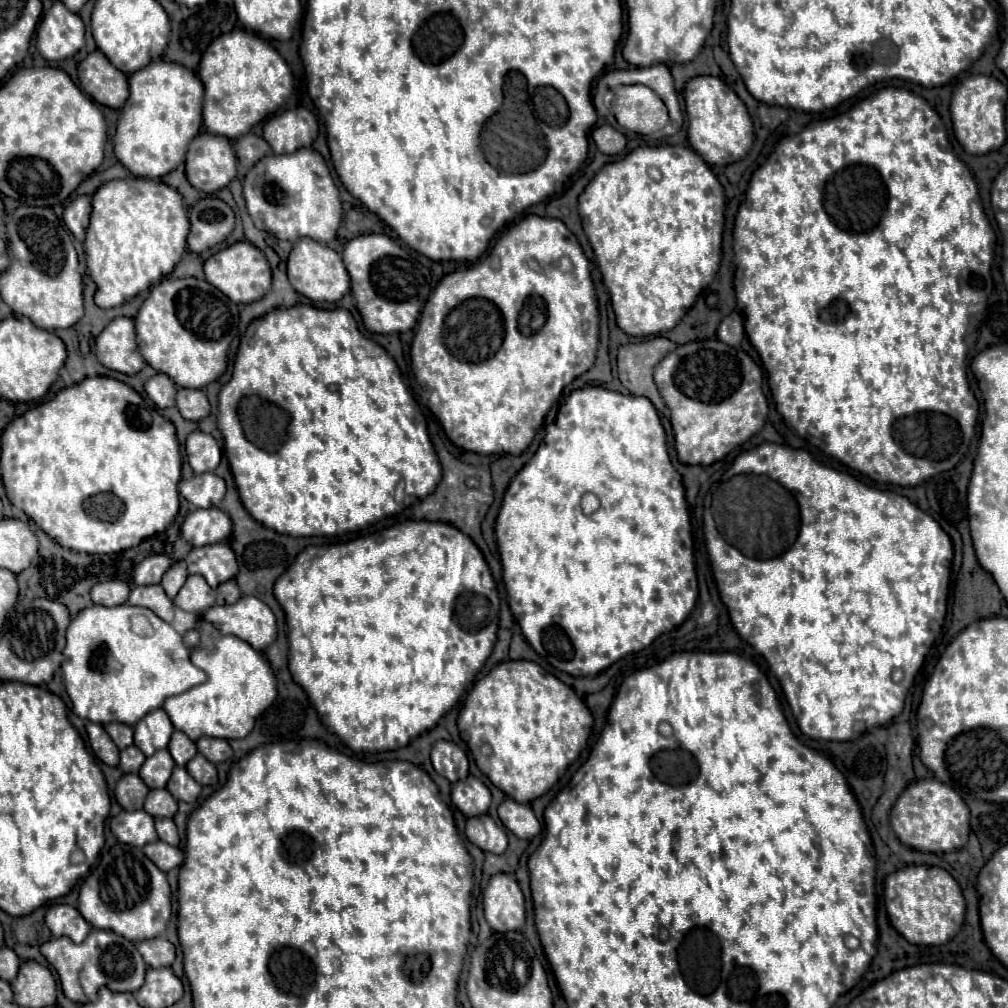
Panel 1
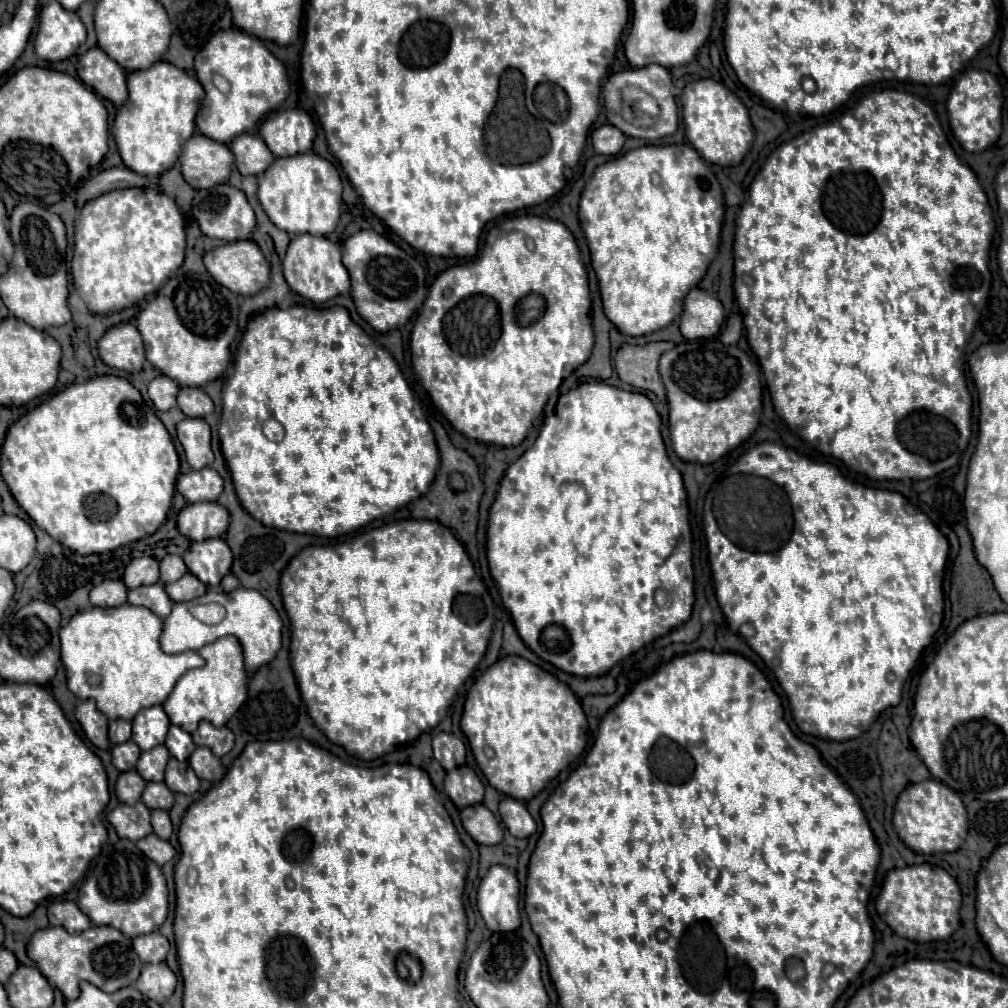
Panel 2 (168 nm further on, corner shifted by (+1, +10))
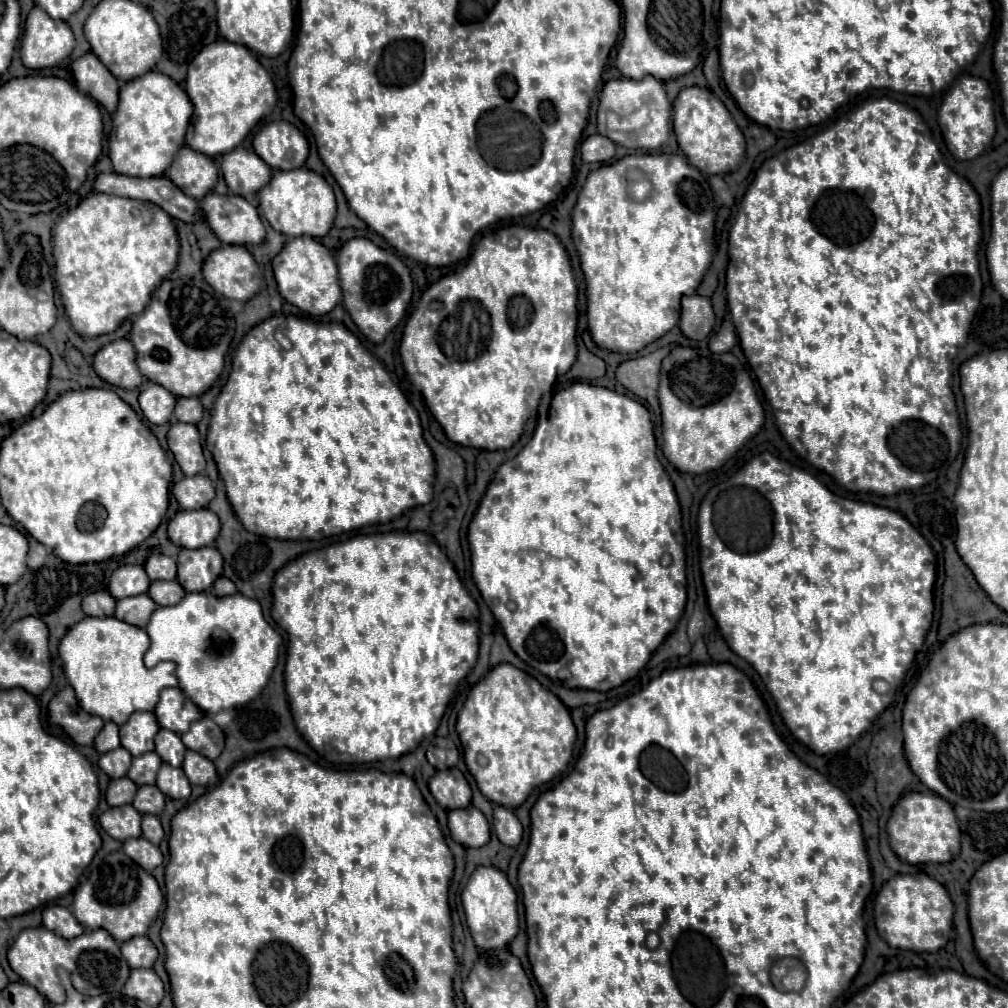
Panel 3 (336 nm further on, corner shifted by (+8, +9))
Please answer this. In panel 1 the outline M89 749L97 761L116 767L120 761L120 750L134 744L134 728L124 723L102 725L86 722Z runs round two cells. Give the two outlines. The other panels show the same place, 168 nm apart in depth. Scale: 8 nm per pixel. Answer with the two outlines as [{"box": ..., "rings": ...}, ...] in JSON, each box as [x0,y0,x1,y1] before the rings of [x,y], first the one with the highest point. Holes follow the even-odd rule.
[{"box":[86,722,120,767],"rings":[[[86,722],[89,749],[97,761],[116,767],[120,761],[120,750],[112,742],[110,735],[105,731],[104,725],[95,722]]]},{"box":[104,723,134,750],"rings":[[[108,723],[105,724],[104,728],[119,750],[134,744],[134,728],[132,726],[125,725],[124,723]]]}]

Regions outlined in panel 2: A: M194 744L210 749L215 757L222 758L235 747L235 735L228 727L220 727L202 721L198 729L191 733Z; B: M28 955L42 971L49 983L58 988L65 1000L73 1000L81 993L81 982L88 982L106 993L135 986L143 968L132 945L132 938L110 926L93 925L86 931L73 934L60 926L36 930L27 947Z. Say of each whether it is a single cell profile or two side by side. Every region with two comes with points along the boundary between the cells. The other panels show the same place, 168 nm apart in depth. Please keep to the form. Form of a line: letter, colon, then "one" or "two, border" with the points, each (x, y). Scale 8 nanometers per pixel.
A: one
B: one

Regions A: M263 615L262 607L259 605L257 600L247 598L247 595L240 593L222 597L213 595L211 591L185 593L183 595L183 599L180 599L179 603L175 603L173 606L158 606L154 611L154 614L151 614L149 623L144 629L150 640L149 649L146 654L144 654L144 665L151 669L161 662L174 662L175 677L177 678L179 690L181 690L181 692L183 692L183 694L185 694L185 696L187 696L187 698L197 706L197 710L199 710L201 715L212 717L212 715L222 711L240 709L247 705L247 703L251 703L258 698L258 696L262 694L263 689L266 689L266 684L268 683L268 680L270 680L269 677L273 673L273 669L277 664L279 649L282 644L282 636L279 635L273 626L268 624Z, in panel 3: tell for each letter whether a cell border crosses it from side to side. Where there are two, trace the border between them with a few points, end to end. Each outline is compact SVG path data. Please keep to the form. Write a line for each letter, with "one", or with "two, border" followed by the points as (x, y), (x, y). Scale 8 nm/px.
A: one

